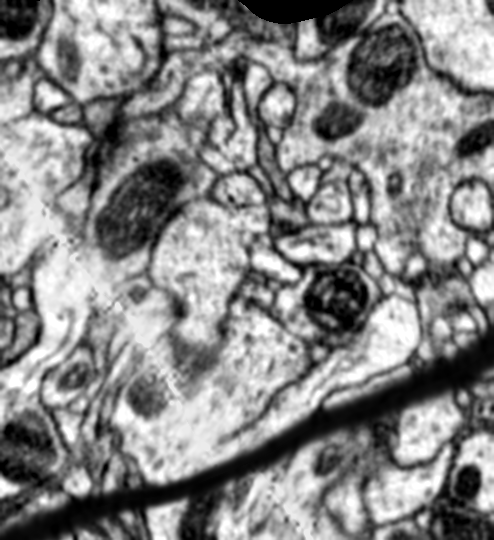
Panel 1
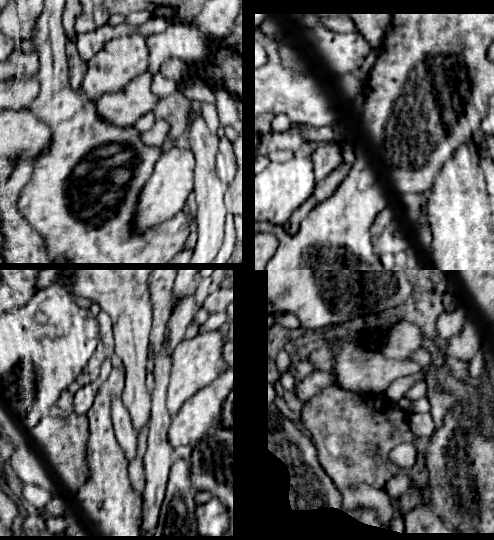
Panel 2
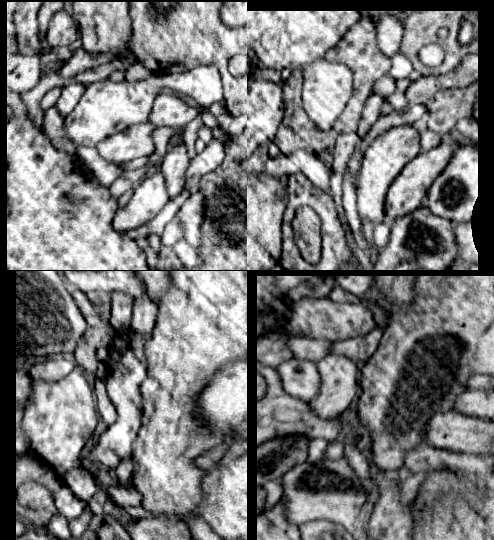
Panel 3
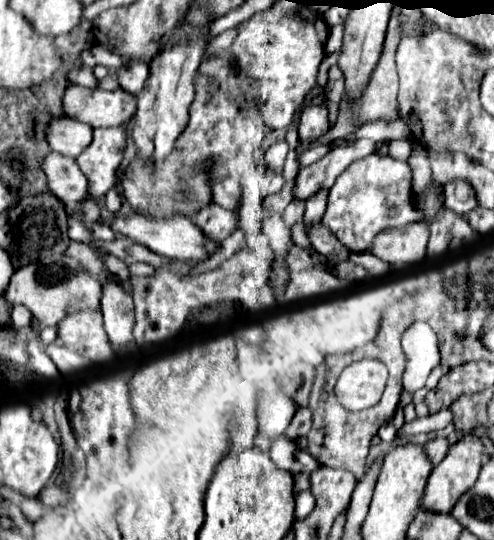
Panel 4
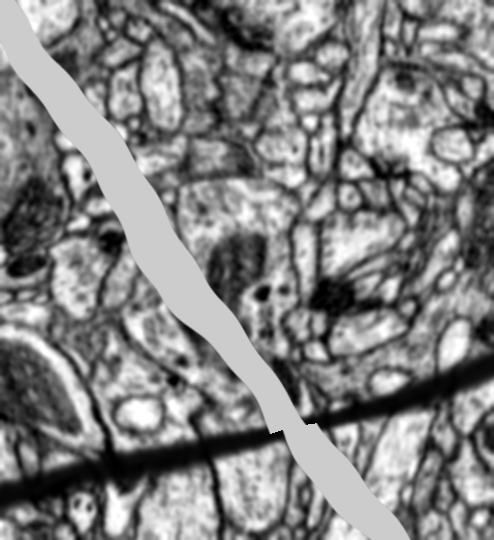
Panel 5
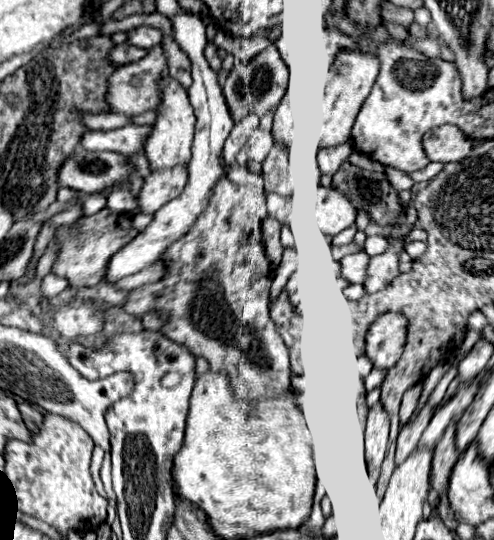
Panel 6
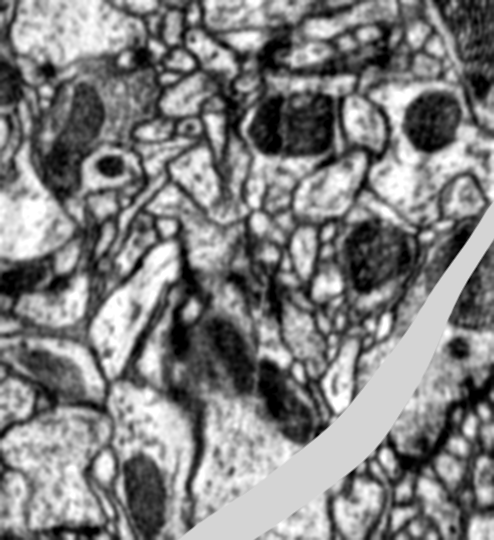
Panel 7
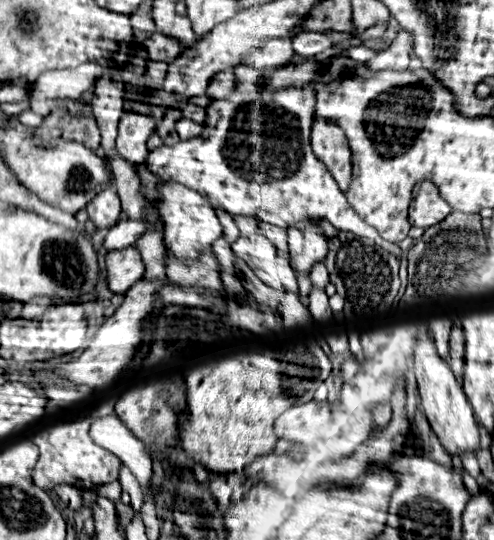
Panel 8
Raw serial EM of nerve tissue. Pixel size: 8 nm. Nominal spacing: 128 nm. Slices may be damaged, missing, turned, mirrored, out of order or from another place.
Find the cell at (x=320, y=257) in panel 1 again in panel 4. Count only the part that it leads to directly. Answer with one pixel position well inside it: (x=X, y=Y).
(x=411, y=245)

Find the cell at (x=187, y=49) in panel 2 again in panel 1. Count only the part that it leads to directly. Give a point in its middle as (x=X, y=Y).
(x=359, y=186)

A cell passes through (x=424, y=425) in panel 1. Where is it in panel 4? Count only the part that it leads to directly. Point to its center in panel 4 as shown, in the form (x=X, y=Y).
(x=396, y=497)

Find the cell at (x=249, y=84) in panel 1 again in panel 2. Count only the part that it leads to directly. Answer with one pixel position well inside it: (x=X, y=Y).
(x=80, y=196)

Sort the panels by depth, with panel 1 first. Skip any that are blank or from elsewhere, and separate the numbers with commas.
1, 2, 3, 4, 5, 6, 7, 8

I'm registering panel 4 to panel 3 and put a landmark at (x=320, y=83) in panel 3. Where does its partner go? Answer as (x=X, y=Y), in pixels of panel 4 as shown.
(x=360, y=383)

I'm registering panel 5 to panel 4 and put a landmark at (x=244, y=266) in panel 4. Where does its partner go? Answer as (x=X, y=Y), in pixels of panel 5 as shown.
(x=274, y=203)

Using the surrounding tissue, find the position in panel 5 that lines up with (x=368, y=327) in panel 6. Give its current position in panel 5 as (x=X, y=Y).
(x=337, y=379)

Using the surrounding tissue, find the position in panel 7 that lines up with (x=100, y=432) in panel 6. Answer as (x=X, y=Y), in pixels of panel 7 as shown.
(x=107, y=440)

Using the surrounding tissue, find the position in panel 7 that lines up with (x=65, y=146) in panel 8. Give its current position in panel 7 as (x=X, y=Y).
(x=91, y=135)

